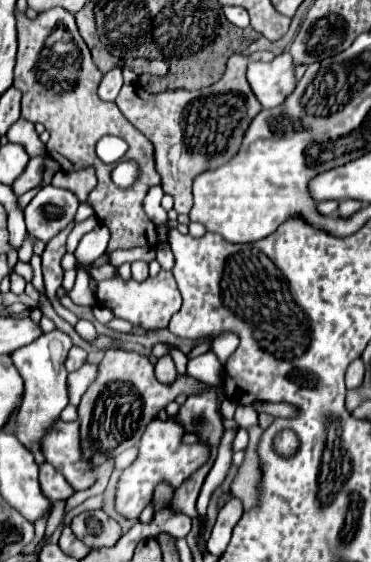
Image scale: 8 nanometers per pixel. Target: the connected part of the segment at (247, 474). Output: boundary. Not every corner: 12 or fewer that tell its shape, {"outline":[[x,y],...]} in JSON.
{"outline":[[246,450],[232,494],[242,500],[244,510],[256,506],[258,456]]}

